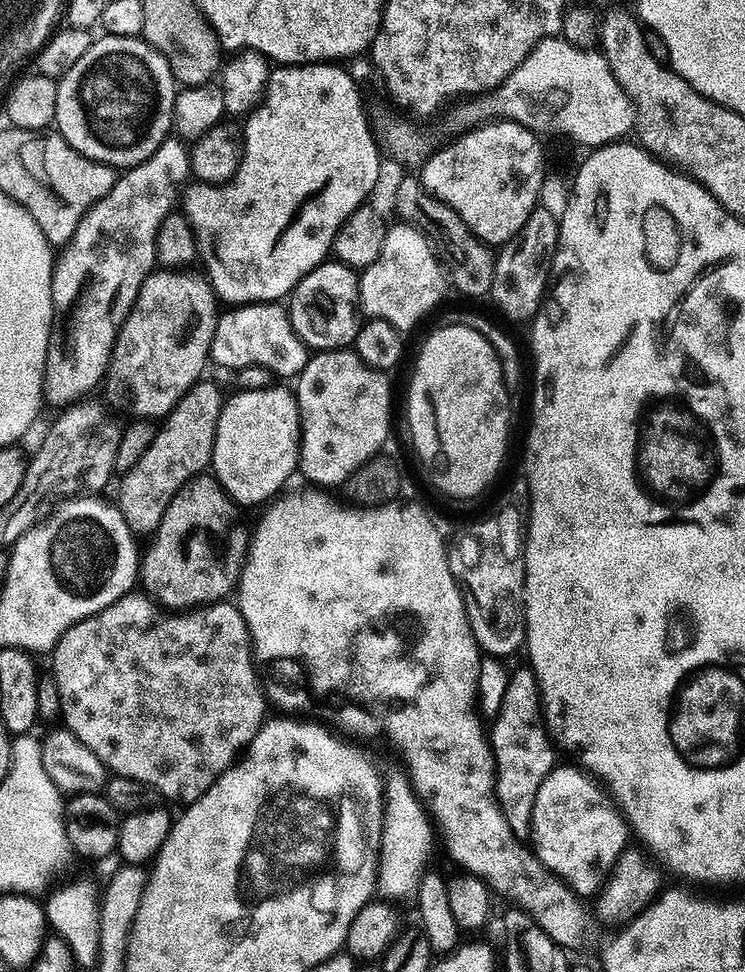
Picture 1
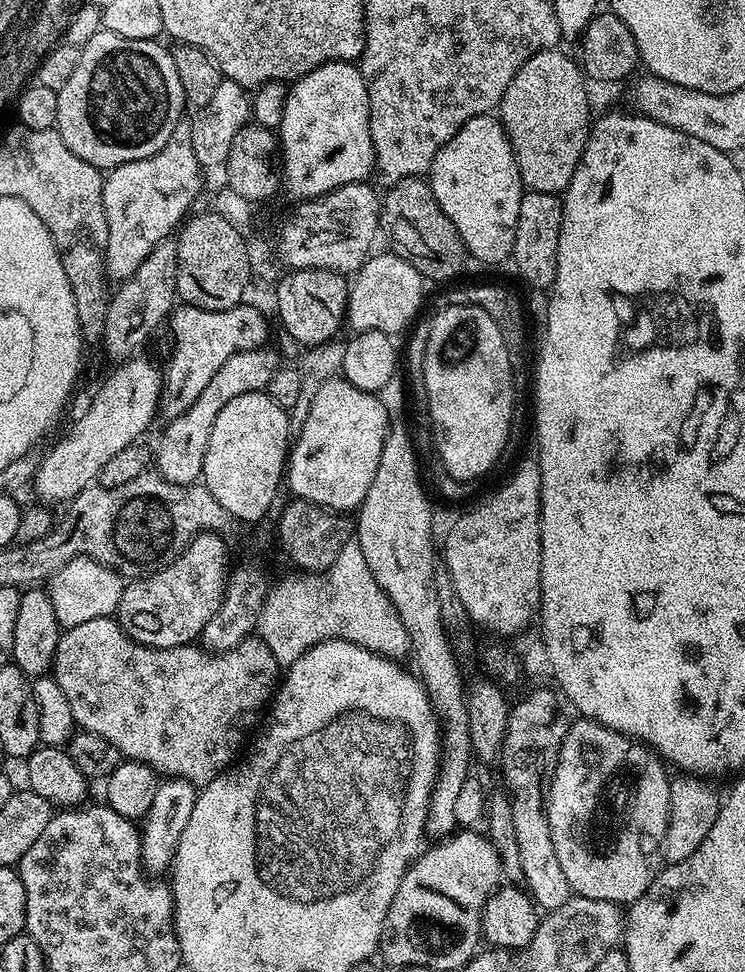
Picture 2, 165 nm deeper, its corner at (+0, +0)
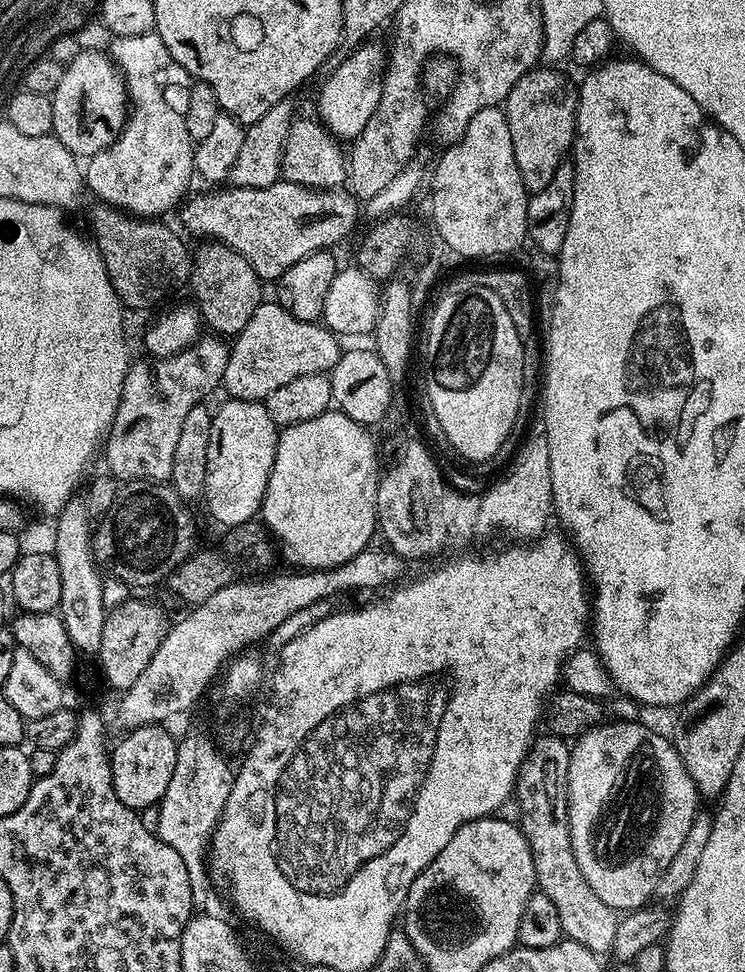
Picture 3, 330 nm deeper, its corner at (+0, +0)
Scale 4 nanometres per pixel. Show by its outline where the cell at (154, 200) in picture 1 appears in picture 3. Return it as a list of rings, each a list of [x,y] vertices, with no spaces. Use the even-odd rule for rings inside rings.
[[[154,30],[137,36],[118,36],[111,42],[110,55],[116,67],[126,77],[131,108],[120,137],[106,146],[106,150],[98,150],[98,154],[87,157],[86,167],[83,169],[84,183],[87,191],[93,192],[98,198],[96,200],[105,205],[112,205],[135,217],[160,218],[164,216],[163,212],[170,211],[172,207],[175,209],[189,195],[188,187],[194,181],[194,142],[190,138],[190,130],[186,130],[183,111],[179,107],[176,109],[168,101],[174,99],[180,91],[181,95],[189,87],[190,77],[185,68],[174,62],[170,50],[166,50],[166,42],[162,42],[162,38]]]

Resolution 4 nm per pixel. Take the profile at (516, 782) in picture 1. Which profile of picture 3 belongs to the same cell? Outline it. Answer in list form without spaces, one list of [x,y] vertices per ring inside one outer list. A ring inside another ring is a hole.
[[[547,734],[548,736],[541,735],[539,739],[533,743],[532,747],[528,750],[528,757],[522,762],[520,771],[516,774],[516,787],[514,789],[514,799],[518,806],[521,808],[521,816],[518,821],[518,827],[520,833],[526,838],[526,842],[530,846],[530,854],[534,858],[534,874],[536,875],[536,882],[539,891],[546,894],[546,898],[550,898],[550,902],[554,902],[554,910],[558,910],[558,922],[560,923],[561,933],[567,939],[578,942],[582,946],[586,946],[586,950],[595,952],[597,954],[611,953],[614,946],[615,928],[618,921],[617,913],[610,906],[606,906],[602,902],[602,898],[598,898],[598,894],[594,894],[594,890],[590,890],[590,886],[584,878],[582,878],[582,872],[578,870],[578,864],[574,858],[574,850],[572,849],[572,843],[570,842],[570,836],[568,834],[568,754],[570,751],[569,745],[565,743],[561,737],[555,734]]]

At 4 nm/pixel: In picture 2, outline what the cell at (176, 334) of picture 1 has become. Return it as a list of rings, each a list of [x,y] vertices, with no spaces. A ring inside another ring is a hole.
[[[127,359],[114,367],[116,369],[101,382],[100,389],[91,393],[86,414],[76,416],[72,429],[48,453],[43,453],[30,485],[40,499],[37,501],[53,506],[74,499],[99,477],[102,466],[106,466],[114,454],[137,443],[151,426],[152,419],[158,416],[162,372],[150,361],[138,359]]]

